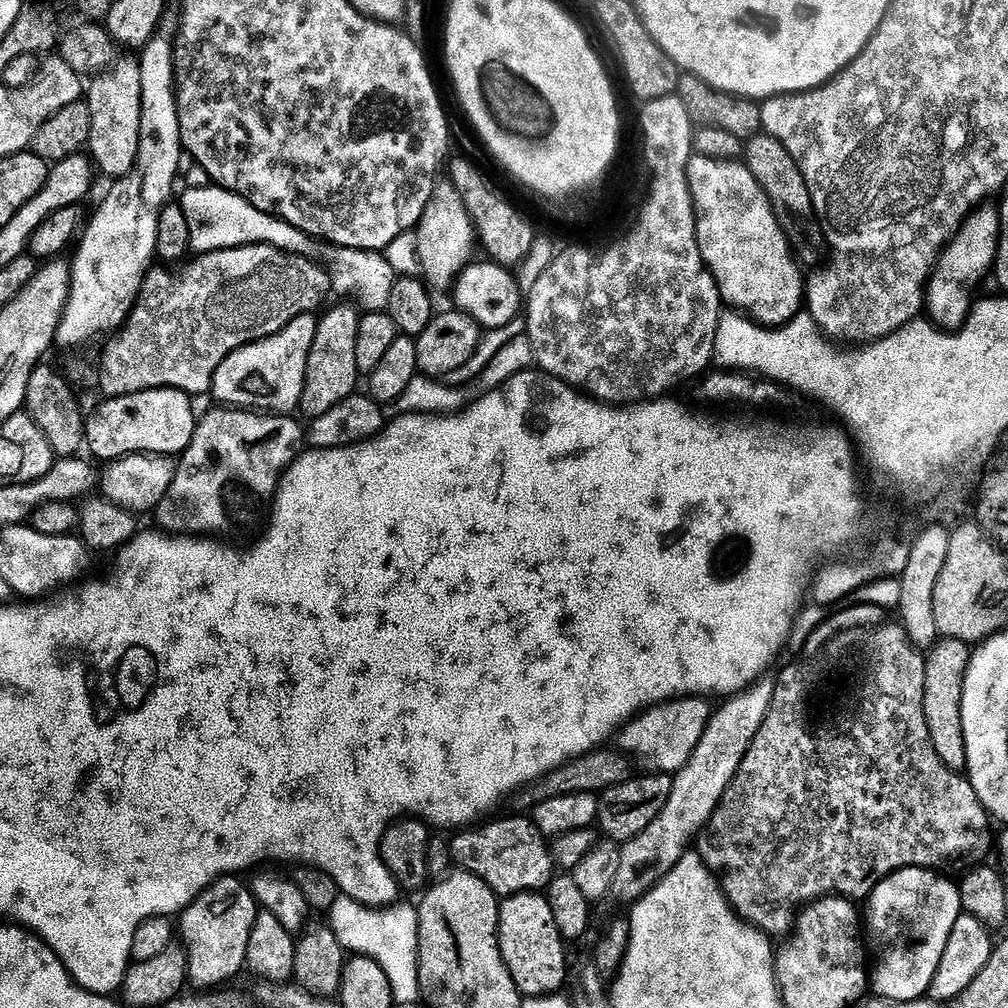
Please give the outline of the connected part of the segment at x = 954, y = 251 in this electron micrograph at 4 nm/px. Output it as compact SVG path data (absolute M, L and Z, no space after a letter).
M996 206L979 208L965 216L964 223L943 245L926 283L926 312L929 312L927 315L933 325L944 330L958 330L962 327L974 304L972 287L987 272L989 275L996 263L996 251L1000 241L1000 210Z

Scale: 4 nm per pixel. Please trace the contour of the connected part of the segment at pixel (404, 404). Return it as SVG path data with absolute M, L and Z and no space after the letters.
M520 334L513 340L508 340L492 357L488 360L488 365L477 374L473 380L468 380L465 384L460 384L457 388L451 388L439 379L418 374L402 390L402 394L394 402L395 411L400 414L411 414L414 412L427 412L429 414L451 414L463 410L472 403L473 400L481 397L486 392L491 392L494 388L499 388L510 378L514 378L519 372L529 371L536 364L536 355L532 349L532 344L528 341L527 335Z

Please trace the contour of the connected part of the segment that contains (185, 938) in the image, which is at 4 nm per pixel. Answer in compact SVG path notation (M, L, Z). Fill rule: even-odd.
M235 875L221 876L179 913L178 940L188 960L187 979L200 987L197 989L212 990L227 985L224 984L227 980L245 971L246 946L250 942L250 930L254 930L258 905L251 887L240 880L243 879Z

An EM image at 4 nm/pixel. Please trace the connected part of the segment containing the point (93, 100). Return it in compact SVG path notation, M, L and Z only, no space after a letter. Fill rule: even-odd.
M139 59L120 60L109 63L107 67L99 73L97 80L87 81L86 103L90 114L89 136L86 141L87 147L92 147L90 151L91 159L95 165L100 167L111 178L124 178L133 171L137 165L140 150L140 119L142 118L142 82L140 81Z

